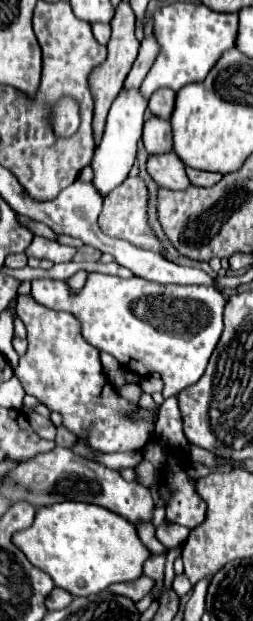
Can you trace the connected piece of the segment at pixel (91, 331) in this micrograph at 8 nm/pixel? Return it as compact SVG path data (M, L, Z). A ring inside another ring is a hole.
M90 273L84 289L78 295L72 295L64 281L40 279L32 281L32 299L48 309L72 311L82 323L82 335L96 349L106 351L118 359L118 363L134 375L146 377L158 373L164 381L164 397L178 395L182 389L194 385L206 371L208 359L222 335L222 311L226 299L222 293L216 293L212 287L200 285L162 285L150 283L138 277L120 279L112 275ZM168 297L172 301L186 301L186 307L176 305L180 321L174 321L172 331L160 331L148 321L142 321L134 315L134 303L140 299Z

